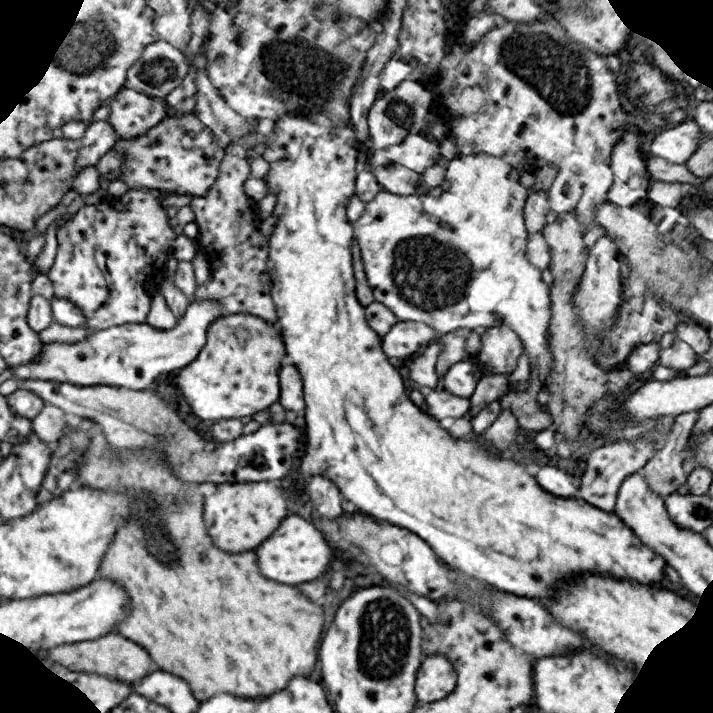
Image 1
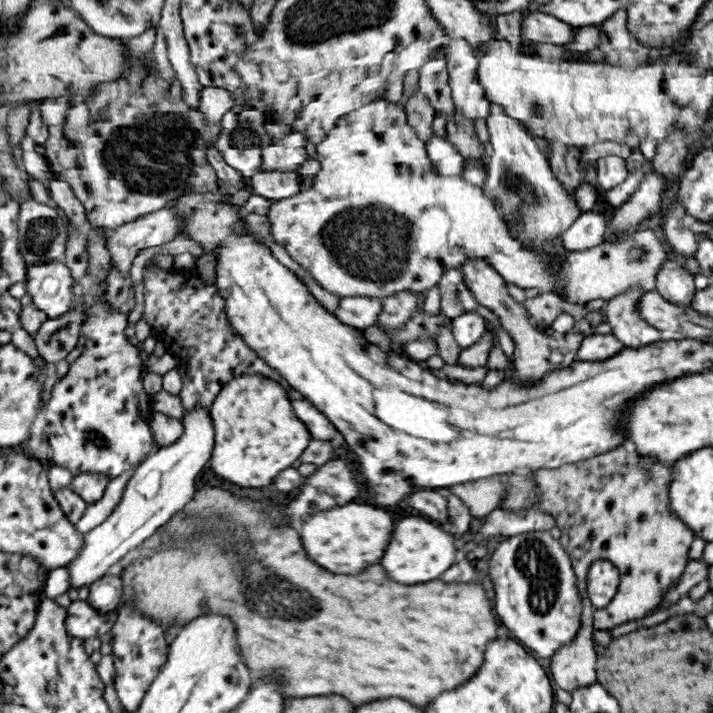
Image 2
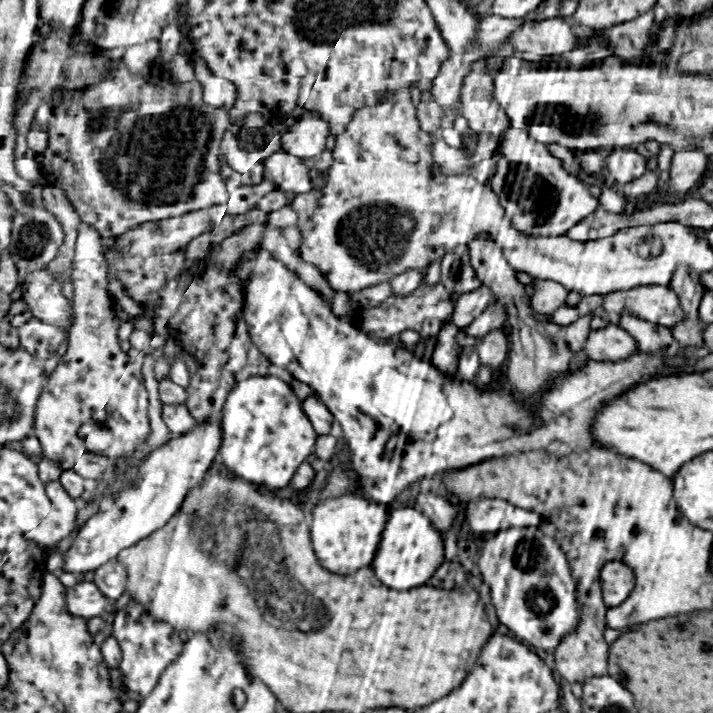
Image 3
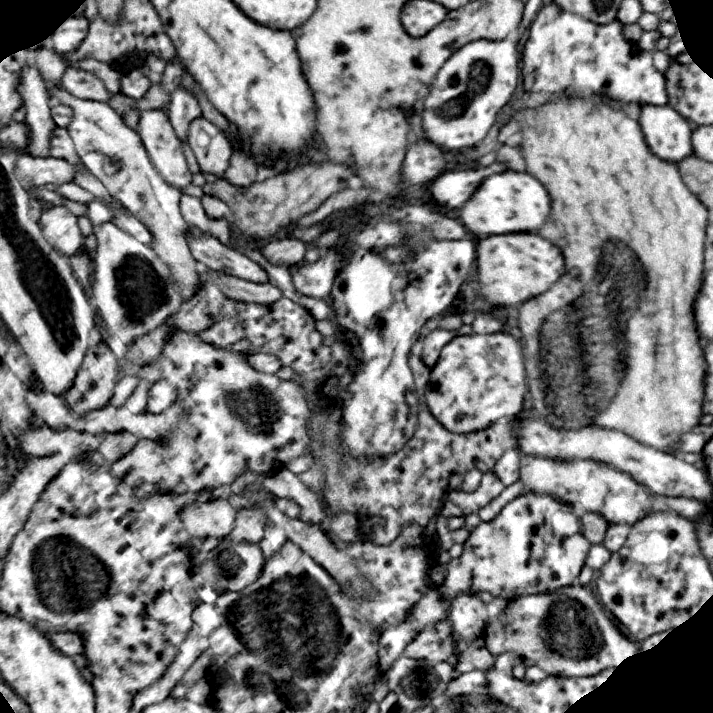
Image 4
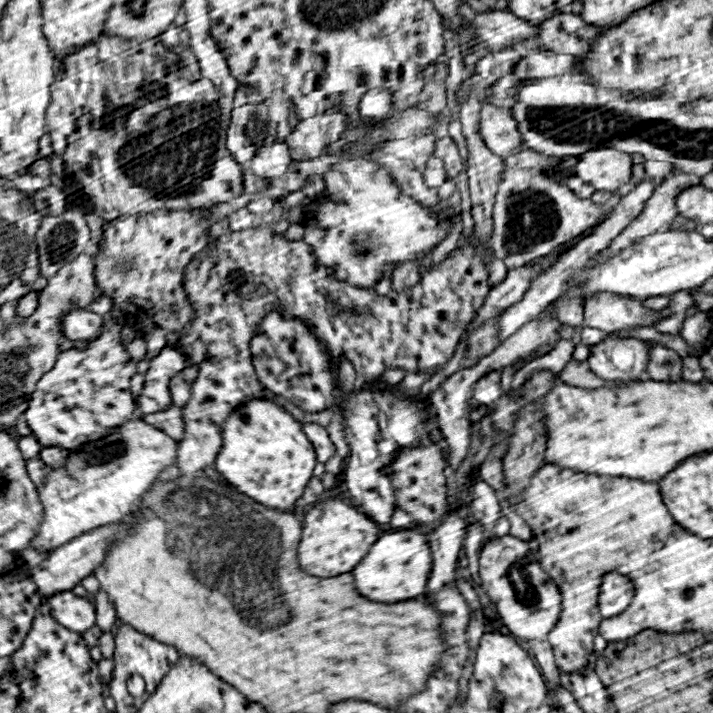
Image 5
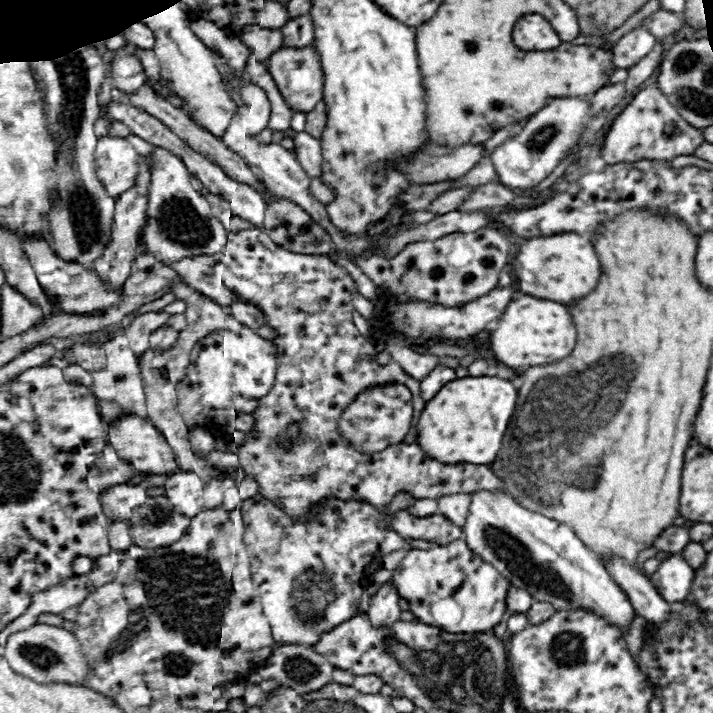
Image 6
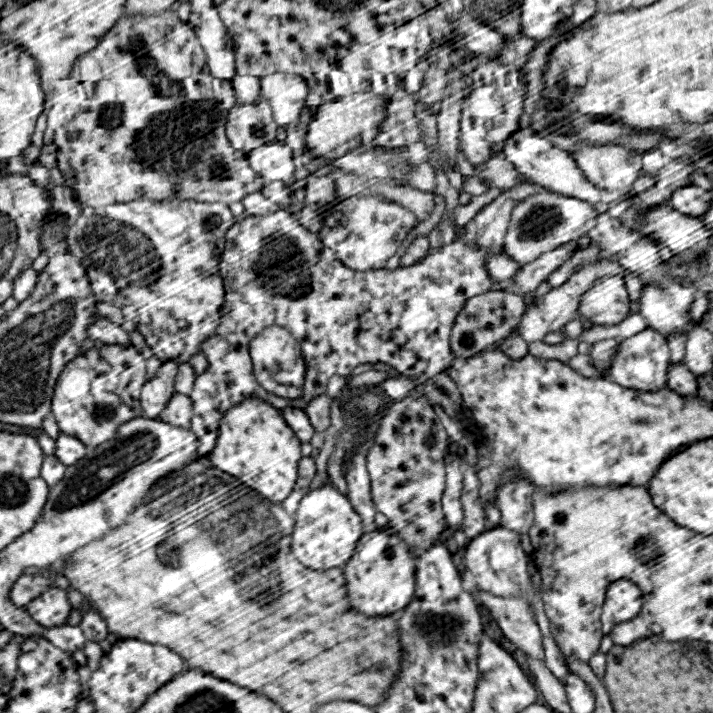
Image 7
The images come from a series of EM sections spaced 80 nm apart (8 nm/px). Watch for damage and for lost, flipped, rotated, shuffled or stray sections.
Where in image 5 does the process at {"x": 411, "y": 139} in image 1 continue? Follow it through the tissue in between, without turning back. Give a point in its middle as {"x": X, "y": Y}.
{"x": 310, "y": 141}

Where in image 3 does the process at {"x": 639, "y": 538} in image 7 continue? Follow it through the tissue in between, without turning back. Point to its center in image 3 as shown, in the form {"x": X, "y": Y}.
{"x": 607, "y": 508}

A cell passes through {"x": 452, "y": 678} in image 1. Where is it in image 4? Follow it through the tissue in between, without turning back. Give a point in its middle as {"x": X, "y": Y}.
{"x": 421, "y": 15}

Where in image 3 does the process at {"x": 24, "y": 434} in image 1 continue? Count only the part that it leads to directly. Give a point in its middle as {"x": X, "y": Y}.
{"x": 86, "y": 599}

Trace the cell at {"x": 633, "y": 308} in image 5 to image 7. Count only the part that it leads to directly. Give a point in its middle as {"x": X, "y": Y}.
{"x": 606, "y": 303}

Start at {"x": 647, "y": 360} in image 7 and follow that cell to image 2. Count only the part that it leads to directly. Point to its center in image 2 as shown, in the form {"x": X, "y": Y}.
{"x": 594, "y": 347}

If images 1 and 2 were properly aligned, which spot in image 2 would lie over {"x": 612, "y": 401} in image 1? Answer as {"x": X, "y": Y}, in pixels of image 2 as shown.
{"x": 590, "y": 252}

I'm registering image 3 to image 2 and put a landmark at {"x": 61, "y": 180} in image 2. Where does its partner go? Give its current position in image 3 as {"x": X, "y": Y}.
{"x": 54, "y": 186}

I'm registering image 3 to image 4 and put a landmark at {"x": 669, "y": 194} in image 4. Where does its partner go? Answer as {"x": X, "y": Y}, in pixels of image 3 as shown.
{"x": 329, "y": 692}

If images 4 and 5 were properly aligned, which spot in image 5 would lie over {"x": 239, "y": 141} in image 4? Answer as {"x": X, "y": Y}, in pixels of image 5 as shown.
{"x": 599, "y": 388}

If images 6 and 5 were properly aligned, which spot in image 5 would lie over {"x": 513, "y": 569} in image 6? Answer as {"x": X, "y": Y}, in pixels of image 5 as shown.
{"x": 82, "y": 452}

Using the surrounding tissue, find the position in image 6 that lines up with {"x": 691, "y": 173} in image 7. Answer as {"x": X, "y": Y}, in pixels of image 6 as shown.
{"x": 100, "y": 85}

